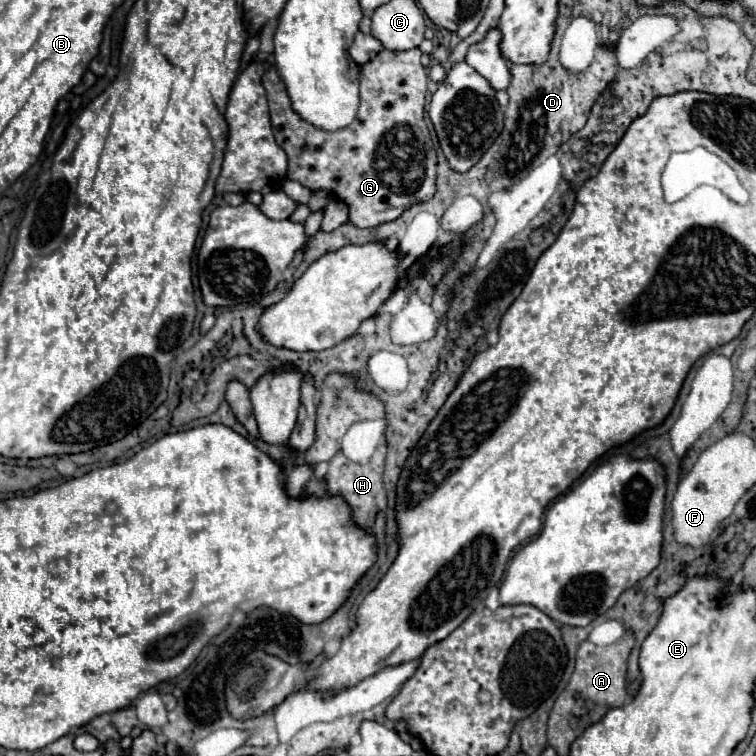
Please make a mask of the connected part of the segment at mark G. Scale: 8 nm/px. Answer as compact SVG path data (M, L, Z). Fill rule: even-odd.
M419 48L401 52L381 50L373 60L361 66L361 108L357 112L357 120L337 132L317 130L311 124L305 124L291 110L291 100L275 68L269 68L269 72L265 72L263 88L269 100L275 140L289 158L287 178L297 180L311 190L325 188L345 200L349 204L349 222L357 224L357 228L373 228L377 224L391 222L399 218L401 212L409 206L433 198L437 180L437 152L433 148L431 134L423 118L427 96L427 70L421 64Z

